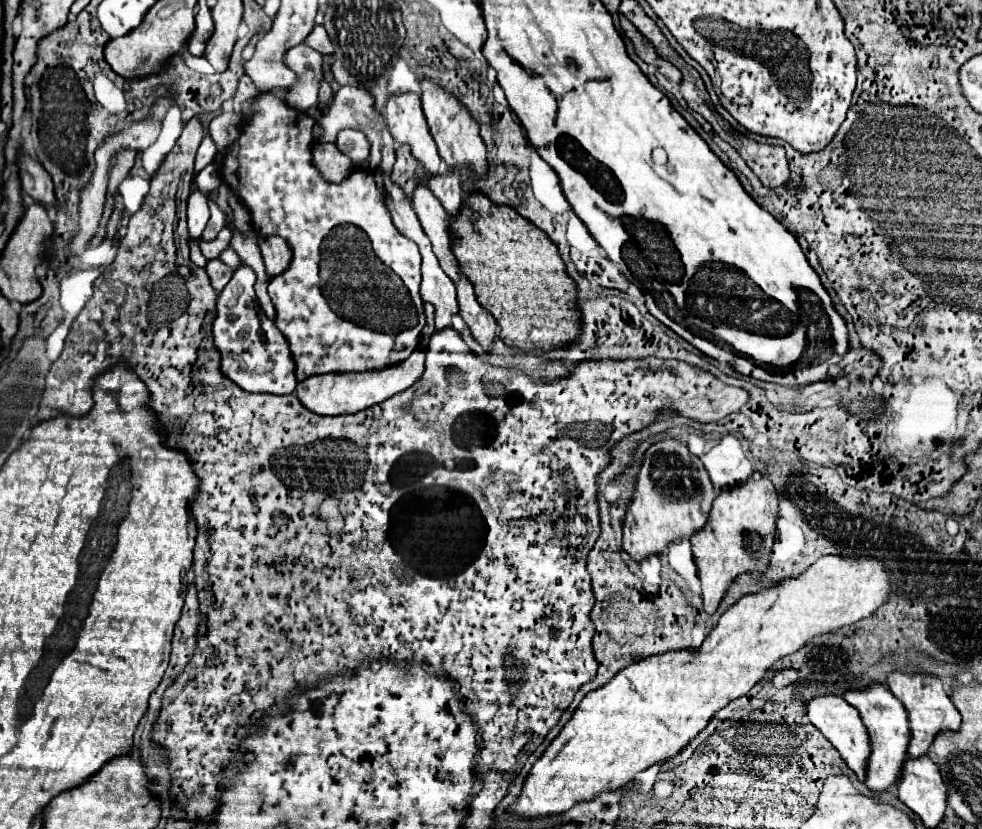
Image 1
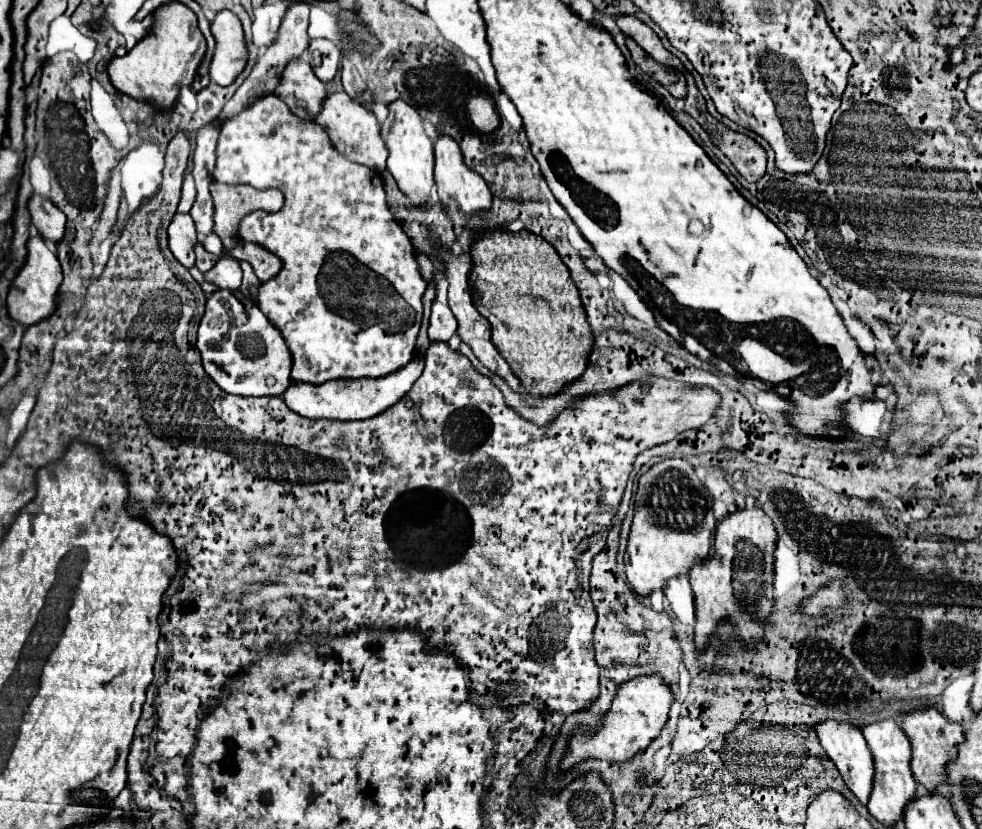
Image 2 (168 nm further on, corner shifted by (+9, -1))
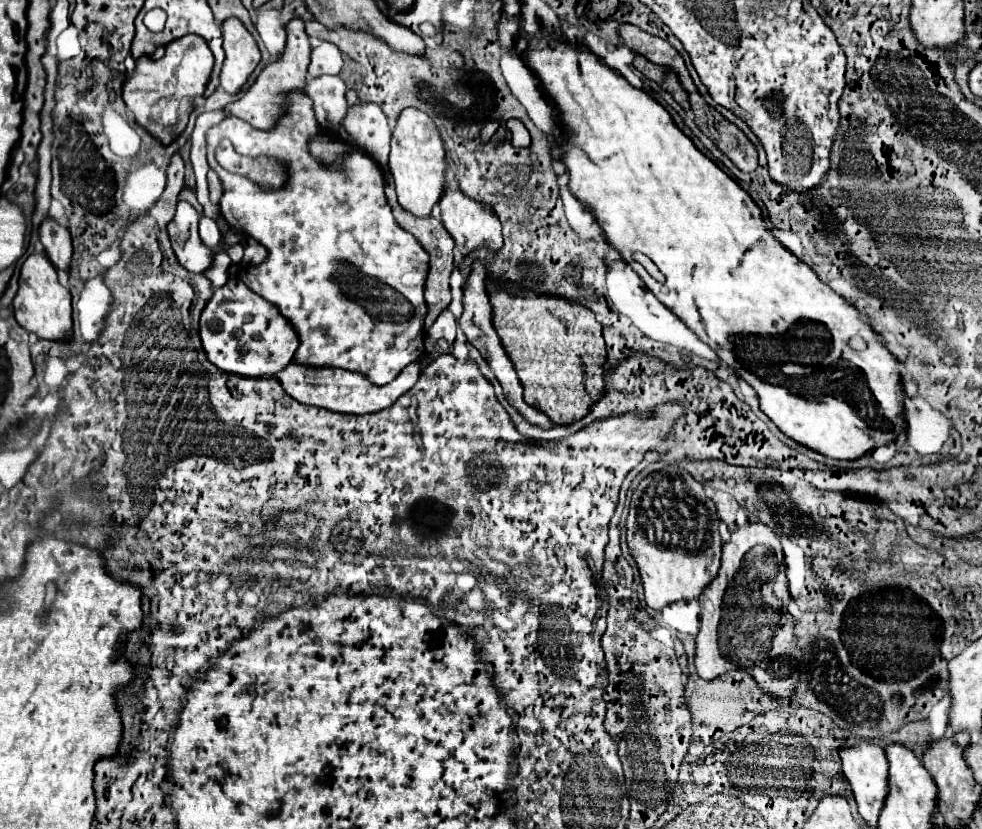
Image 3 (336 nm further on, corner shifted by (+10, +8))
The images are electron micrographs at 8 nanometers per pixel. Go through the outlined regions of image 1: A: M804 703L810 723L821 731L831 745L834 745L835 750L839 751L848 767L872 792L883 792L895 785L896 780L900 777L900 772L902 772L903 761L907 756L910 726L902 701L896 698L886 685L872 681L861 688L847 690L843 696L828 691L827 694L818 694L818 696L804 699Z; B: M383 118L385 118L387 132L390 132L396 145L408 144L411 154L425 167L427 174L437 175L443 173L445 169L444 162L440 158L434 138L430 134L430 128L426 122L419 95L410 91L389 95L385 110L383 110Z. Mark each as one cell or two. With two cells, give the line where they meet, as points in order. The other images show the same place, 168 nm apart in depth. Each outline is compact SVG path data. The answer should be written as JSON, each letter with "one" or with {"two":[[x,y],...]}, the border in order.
{"A":{"two":[[843,696],[857,711],[869,738],[870,750],[865,762],[864,781]]},"B":"one"}

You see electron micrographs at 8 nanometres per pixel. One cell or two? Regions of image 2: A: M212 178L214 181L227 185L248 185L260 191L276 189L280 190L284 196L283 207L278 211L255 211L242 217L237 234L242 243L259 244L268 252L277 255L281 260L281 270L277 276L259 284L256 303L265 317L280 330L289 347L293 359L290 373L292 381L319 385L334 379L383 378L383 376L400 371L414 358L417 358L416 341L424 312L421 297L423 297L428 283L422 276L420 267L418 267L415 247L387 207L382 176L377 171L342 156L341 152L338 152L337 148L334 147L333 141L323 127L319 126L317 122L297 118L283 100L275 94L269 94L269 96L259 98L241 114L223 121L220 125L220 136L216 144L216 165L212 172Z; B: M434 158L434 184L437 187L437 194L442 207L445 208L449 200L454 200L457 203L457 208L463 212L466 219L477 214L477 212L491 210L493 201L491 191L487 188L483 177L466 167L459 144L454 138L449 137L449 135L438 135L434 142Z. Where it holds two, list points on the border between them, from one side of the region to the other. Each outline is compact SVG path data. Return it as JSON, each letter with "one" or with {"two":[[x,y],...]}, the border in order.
{"A":"one","B":"one"}

